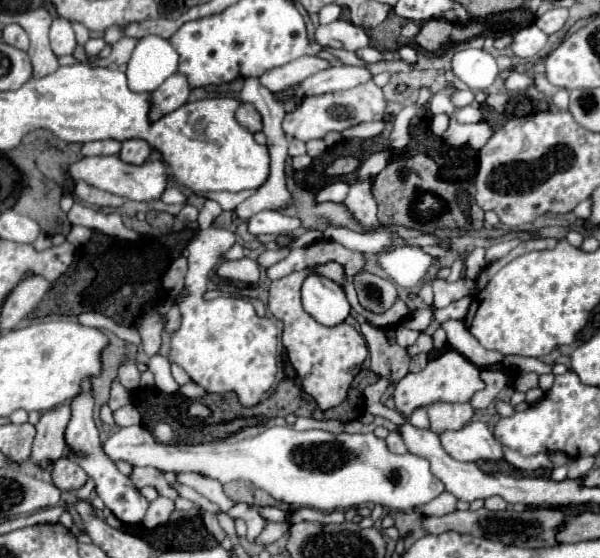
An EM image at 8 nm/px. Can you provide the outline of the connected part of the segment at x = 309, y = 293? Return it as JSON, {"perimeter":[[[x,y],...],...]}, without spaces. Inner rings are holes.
{"perimeter":[[[317,273],[305,277],[301,287],[301,299],[305,311],[327,327],[343,323],[351,311],[351,305],[345,299],[341,285]]]}

